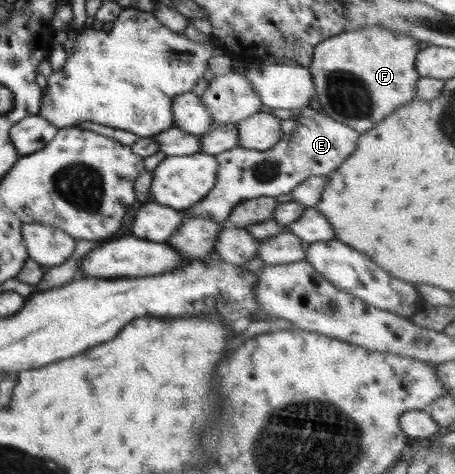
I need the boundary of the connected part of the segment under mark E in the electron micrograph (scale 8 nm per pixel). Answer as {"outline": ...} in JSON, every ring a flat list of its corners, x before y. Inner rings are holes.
{"outline":[[310,105,298,108,298,112,299,117,294,118,296,129,292,134,280,137,272,148,259,151,234,147,215,155,218,172,214,186,202,200,182,210,186,220,191,216,199,216,223,224,238,203,291,193,298,184,310,177,331,174,354,152,361,133,328,115,316,112]]}

